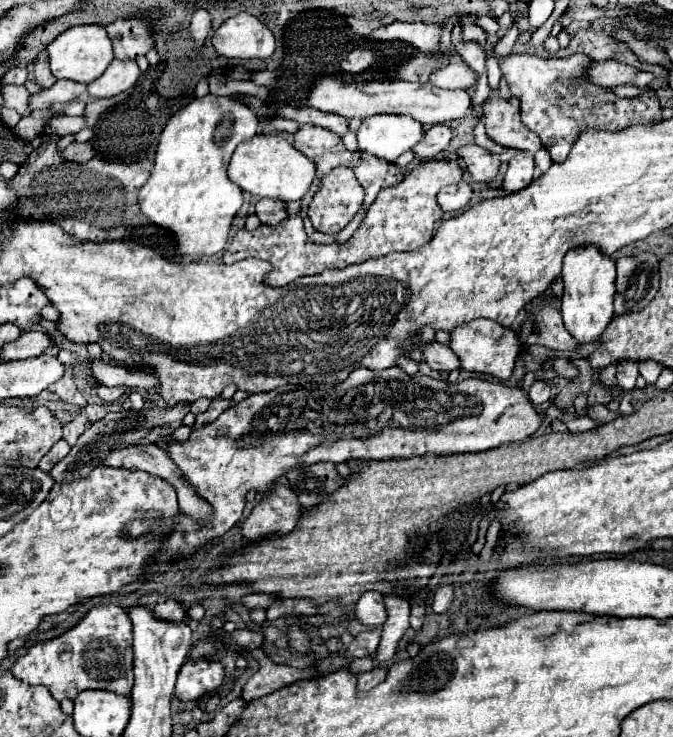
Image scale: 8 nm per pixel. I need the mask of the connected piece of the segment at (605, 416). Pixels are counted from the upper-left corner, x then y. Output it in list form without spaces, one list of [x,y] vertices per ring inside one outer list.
[[[592,405],[590,409],[588,409],[588,417],[592,417],[594,421],[598,421],[598,423],[606,423],[606,421],[612,421],[614,417],[618,417],[618,413],[616,411],[610,411],[610,409],[606,409],[604,405]]]

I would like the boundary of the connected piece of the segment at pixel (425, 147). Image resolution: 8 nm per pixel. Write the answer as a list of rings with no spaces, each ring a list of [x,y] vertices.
[[[440,123],[440,125],[434,125],[434,127],[426,127],[422,143],[418,143],[418,147],[414,147],[412,151],[418,157],[430,159],[430,157],[438,155],[440,151],[444,151],[444,147],[450,143],[450,139],[452,139],[452,131],[450,131],[448,125]]]

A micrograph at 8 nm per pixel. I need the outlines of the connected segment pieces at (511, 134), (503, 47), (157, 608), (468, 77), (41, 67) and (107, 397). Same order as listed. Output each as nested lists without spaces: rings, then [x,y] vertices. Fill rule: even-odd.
[[[490,57],[486,61],[488,69],[488,85],[490,85],[490,95],[484,105],[484,121],[486,121],[486,135],[510,149],[520,149],[520,151],[540,151],[542,143],[534,131],[530,131],[526,125],[520,121],[520,109],[512,107],[502,95],[500,95],[500,79],[502,71],[498,65],[498,59]]]
[[[514,23],[512,29],[500,39],[500,43],[494,47],[494,55],[500,57],[500,55],[506,55],[506,53],[512,53],[516,39],[518,39],[518,23]]]
[[[170,597],[170,599],[158,599],[158,603],[154,605],[154,617],[178,623],[178,621],[184,621],[186,613],[182,605],[174,597]]]
[[[454,59],[456,63],[450,63],[448,67],[434,71],[430,77],[430,83],[442,89],[470,89],[476,85],[476,73],[460,59]]]
[[[40,51],[40,53],[38,53],[34,65],[36,65],[36,81],[38,81],[44,89],[52,87],[52,85],[56,83],[56,77],[54,77],[52,71],[50,71],[50,63],[48,63],[48,59],[46,59],[46,51]]]
[[[94,381],[94,387],[96,387],[96,395],[106,403],[118,401],[128,391],[128,387],[106,387],[100,381]]]

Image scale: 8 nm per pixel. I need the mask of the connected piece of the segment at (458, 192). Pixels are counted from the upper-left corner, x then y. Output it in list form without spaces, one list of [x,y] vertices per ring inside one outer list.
[[[460,181],[456,185],[446,185],[436,195],[438,205],[442,205],[442,211],[460,211],[464,209],[472,199],[472,187],[466,181]]]

